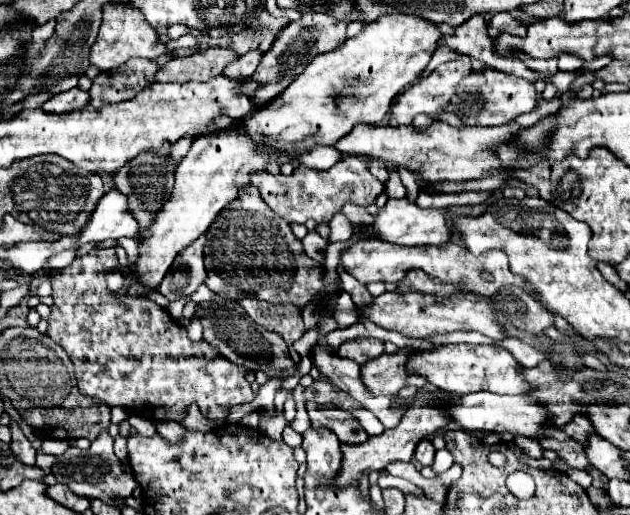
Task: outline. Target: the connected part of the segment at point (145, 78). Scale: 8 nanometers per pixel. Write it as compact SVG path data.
M132 58L124 66L112 72L102 72L92 82L88 104L102 106L102 104L116 104L122 100L130 100L144 86L156 80L154 78L156 70L158 70L158 64L154 60Z

